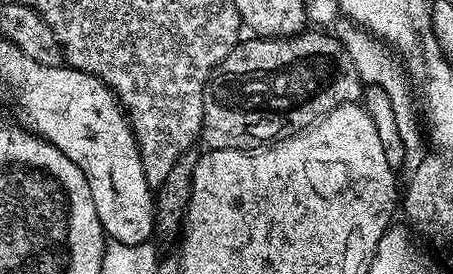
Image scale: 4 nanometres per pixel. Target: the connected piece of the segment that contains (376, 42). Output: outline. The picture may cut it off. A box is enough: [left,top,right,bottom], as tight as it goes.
[335,20,429,181]

